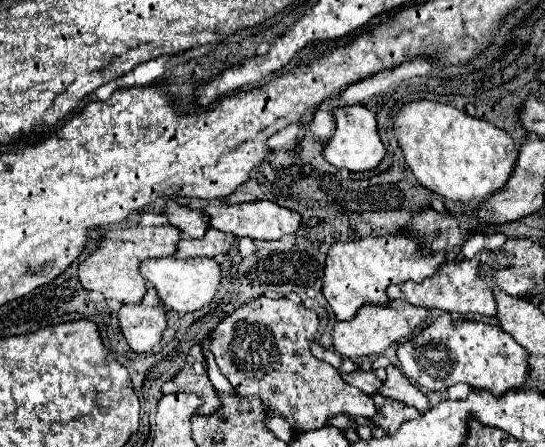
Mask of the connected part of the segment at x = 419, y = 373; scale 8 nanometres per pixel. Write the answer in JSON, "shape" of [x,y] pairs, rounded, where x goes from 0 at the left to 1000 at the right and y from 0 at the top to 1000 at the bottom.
{"shape":[[[826,705],[800,709],[752,763],[734,767],[727,790],[738,834],[789,875],[818,875],[833,857],[855,857],[870,870],[899,870],[899,879],[917,888],[928,870],[954,866],[969,843],[965,781],[914,727],[829,714]]]}

